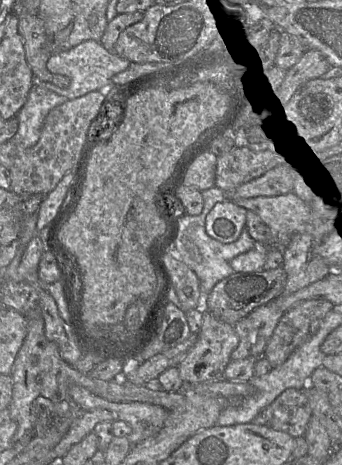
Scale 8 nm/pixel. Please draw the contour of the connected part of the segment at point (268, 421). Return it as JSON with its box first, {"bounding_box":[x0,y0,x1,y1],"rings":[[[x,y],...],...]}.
{"bounding_box":[253,388,311,438],"rings":[[[289,388],[262,410],[253,422],[297,438],[305,435],[311,417],[311,407],[304,390]]]}

